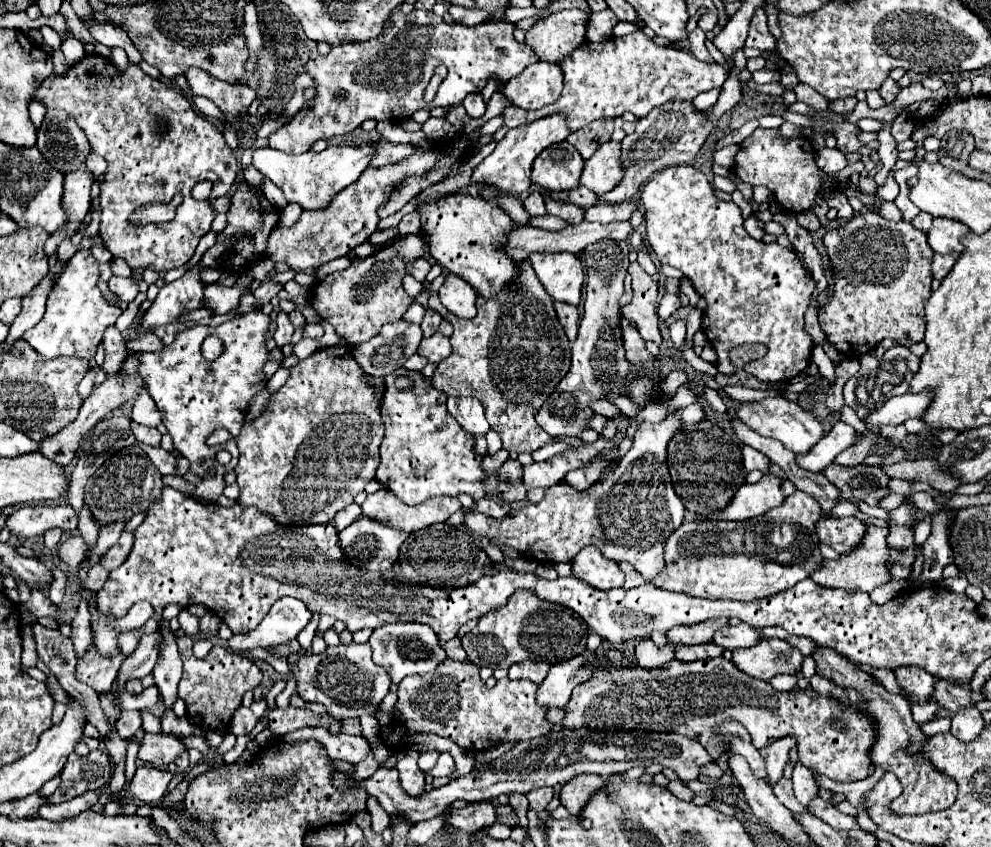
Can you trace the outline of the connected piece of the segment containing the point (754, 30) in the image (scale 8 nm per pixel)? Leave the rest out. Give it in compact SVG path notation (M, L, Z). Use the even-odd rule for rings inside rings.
M759 8L755 12L755 18L751 20L751 26L749 26L749 38L747 38L747 44L749 48L757 48L757 50L773 50L777 46L777 40L769 34L769 28L767 28L767 14L763 8Z

